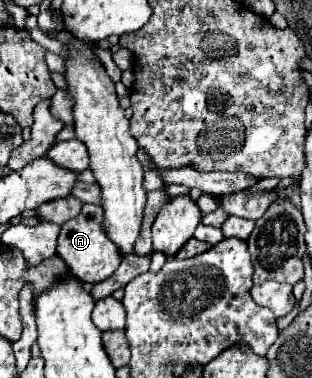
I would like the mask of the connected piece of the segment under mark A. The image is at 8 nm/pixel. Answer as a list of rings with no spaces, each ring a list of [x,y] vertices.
[[[84,204],[80,214],[66,224],[62,224],[60,236],[58,236],[58,256],[72,268],[72,272],[82,280],[82,282],[102,282],[106,280],[122,262],[122,252],[120,248],[108,238],[106,230],[102,228],[104,222],[104,210],[102,206],[94,204]]]

